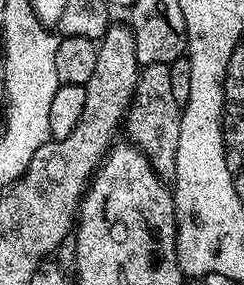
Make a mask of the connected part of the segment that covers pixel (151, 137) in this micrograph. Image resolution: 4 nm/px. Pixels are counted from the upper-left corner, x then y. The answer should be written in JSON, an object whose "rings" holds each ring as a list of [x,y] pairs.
{"rings":[[[168,64],[141,67],[136,92],[126,116],[127,138],[133,147],[139,147],[161,179],[168,181],[175,176],[178,161],[178,137],[182,104],[174,101],[174,88],[170,82]]]}

